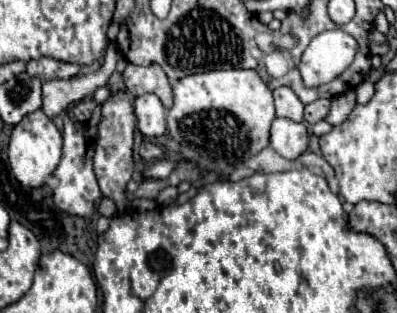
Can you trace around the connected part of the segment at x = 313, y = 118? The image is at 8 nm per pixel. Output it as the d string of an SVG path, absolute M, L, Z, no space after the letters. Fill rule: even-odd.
M318 100L318 102L312 102L306 106L306 122L308 124L316 124L318 120L322 120L326 114L328 114L328 108L330 108L330 100Z

